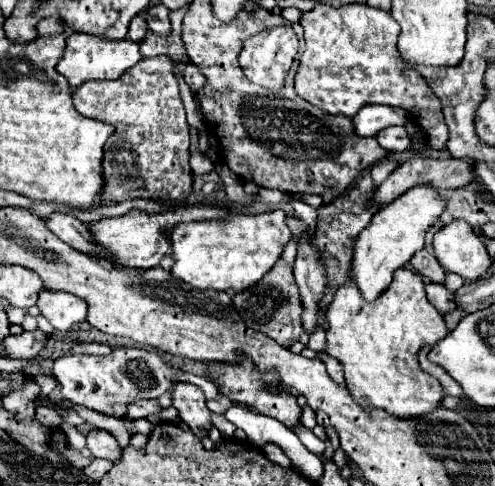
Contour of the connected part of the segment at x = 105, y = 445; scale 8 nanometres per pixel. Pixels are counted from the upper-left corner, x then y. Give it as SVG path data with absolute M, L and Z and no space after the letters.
M91 430L87 434L87 448L91 450L93 458L105 458L111 462L119 462L121 448L117 446L117 440L105 430Z

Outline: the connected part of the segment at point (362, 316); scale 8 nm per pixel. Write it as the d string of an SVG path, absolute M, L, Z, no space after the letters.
M399 268L393 274L393 280L377 300L367 302L361 298L361 292L357 284L353 282L351 274L347 274L345 284L341 284L335 290L333 302L327 308L327 320L329 320L329 330L327 330L327 354L337 358L343 364L345 370L345 384L353 392L353 398L359 402L361 398L367 400L369 406L383 408L393 416L399 418L415 418L415 416L425 416L433 408L439 406L443 394L441 384L425 374L419 368L417 362L417 352L421 346L437 344L447 336L447 328L443 322L443 314L427 300L425 296L425 284L419 272L413 272L411 268Z

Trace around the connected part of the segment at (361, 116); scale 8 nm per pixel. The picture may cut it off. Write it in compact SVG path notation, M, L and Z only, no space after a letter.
M367 104L357 112L357 116L353 116L353 126L357 136L375 136L387 126L405 126L409 120L409 112L405 112L403 108Z

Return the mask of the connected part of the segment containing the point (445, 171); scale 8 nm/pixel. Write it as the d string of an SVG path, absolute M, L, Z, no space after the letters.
M411 158L407 162L403 162L397 170L391 172L391 176L375 190L373 198L369 200L369 206L387 206L389 202L393 202L397 196L401 196L403 192L407 192L409 188L417 186L417 184L429 184L437 190L447 190L447 188L459 188L469 184L471 178L471 166L473 160L469 158L449 158L449 160L437 160L437 158Z

